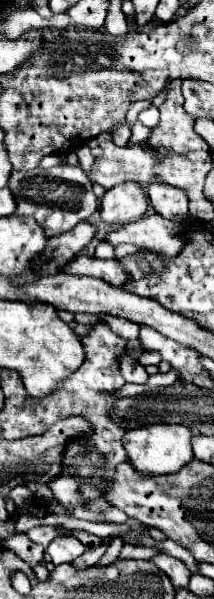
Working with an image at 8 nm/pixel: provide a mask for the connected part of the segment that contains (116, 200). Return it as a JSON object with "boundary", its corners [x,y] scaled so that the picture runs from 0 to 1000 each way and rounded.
{"boundary":[[[598,302],[523,312],[467,336],[467,359],[514,376],[589,376],[654,366],[692,349],[692,332],[654,306]]]}

